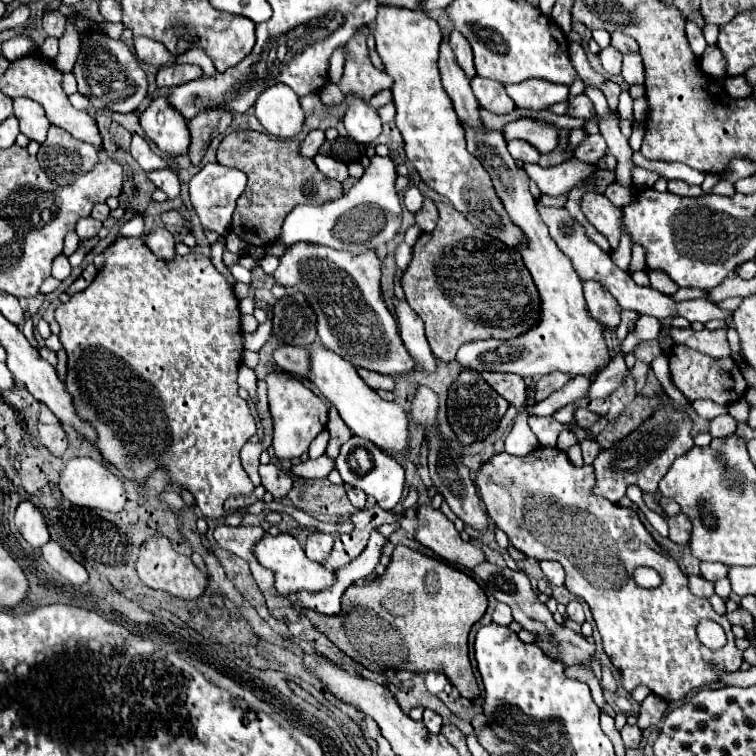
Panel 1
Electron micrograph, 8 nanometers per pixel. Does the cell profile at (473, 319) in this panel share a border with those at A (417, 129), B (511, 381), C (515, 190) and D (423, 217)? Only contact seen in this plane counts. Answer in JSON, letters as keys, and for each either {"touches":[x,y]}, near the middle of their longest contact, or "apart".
{"A":{"touches":[480,229]},"B":"apart","C":{"touches":[526,331]},"D":{"touches":[437,220]}}

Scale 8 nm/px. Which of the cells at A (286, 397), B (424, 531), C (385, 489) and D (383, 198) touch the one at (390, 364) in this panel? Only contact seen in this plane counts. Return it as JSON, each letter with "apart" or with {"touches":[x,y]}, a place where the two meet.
{"A":"apart","B":"apart","C":"apart","D":{"touches":[332,247]}}

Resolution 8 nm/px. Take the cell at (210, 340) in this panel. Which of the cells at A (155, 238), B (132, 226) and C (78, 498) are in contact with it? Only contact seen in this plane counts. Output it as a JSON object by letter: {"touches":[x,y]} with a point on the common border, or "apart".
{"A":{"touches":[156,255]},"B":{"touches":[129,236]},"C":{"touches":[118,475]}}

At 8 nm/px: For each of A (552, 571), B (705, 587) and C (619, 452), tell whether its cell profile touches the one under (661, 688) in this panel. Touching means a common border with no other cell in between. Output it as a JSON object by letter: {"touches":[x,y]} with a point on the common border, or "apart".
{"A":{"touches":[559,563]},"B":{"touches":[693,592]},"C":{"touches":[596,484]}}

